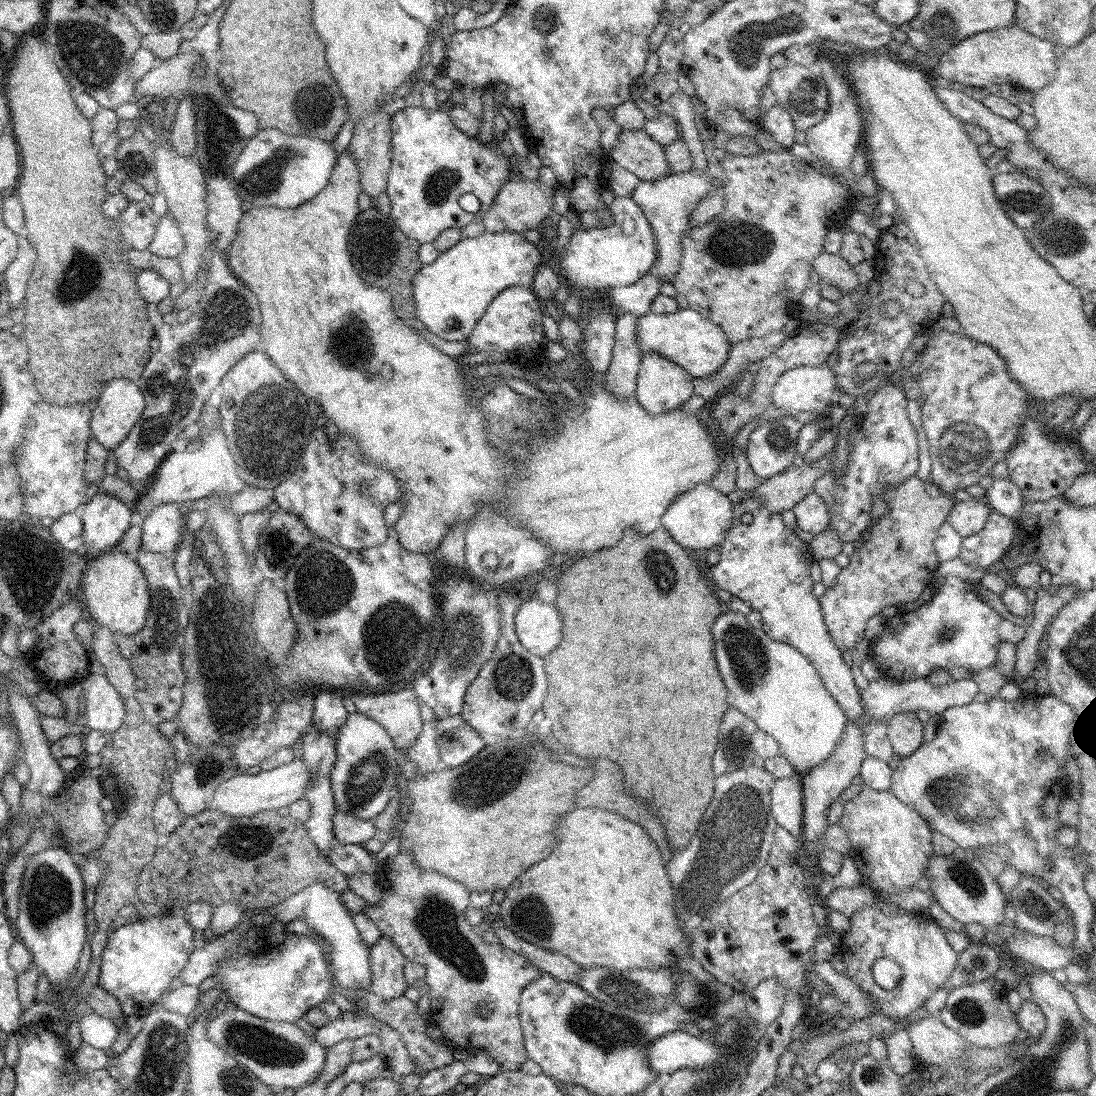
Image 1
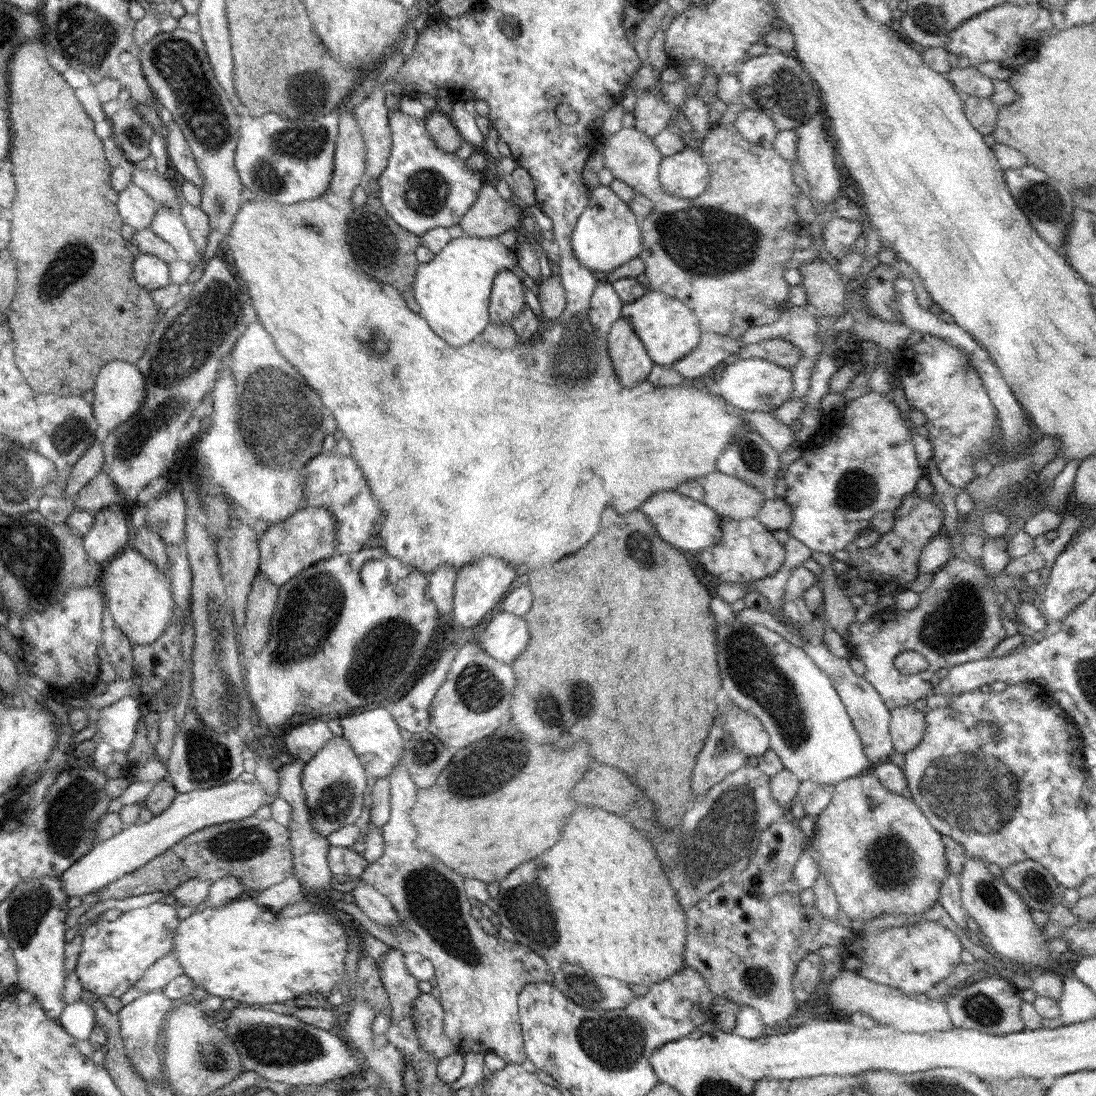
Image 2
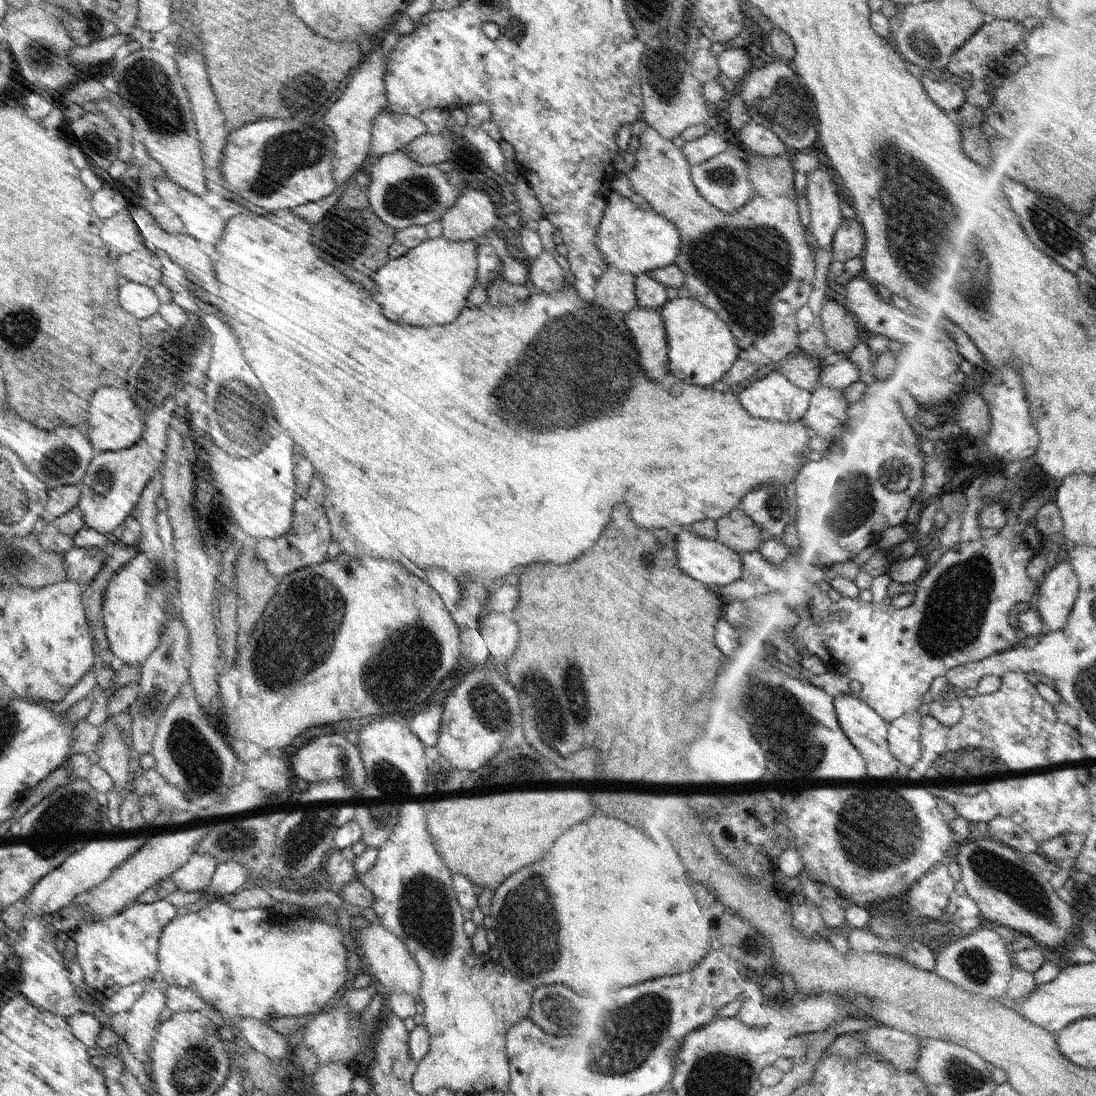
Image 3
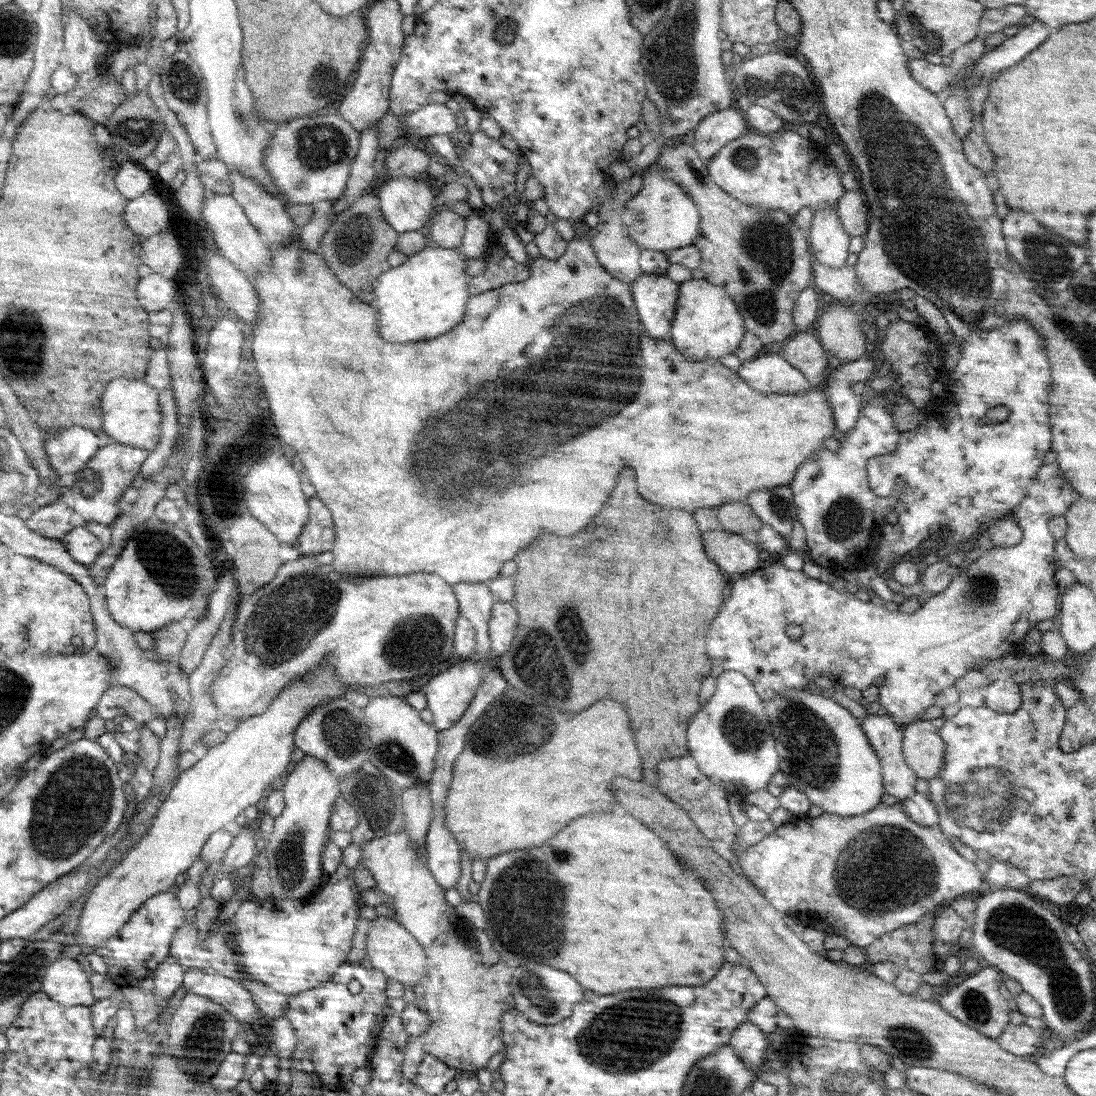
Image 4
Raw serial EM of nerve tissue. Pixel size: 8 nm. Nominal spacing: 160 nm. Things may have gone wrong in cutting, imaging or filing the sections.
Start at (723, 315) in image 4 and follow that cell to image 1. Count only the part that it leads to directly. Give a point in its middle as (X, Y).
(700, 347)

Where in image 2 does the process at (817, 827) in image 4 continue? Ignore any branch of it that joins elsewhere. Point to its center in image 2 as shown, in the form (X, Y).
(880, 852)

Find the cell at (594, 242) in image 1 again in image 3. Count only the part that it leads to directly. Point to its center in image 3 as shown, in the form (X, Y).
(634, 240)

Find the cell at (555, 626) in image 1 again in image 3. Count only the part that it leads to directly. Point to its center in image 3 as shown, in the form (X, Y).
(499, 635)

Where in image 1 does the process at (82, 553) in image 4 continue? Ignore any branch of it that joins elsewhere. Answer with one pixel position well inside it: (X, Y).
(105, 519)

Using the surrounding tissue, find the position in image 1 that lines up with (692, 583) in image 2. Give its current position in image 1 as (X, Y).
(712, 593)

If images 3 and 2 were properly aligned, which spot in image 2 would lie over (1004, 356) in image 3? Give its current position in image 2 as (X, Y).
(1013, 365)

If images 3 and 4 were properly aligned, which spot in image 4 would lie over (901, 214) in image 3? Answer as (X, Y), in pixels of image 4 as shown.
(904, 202)

